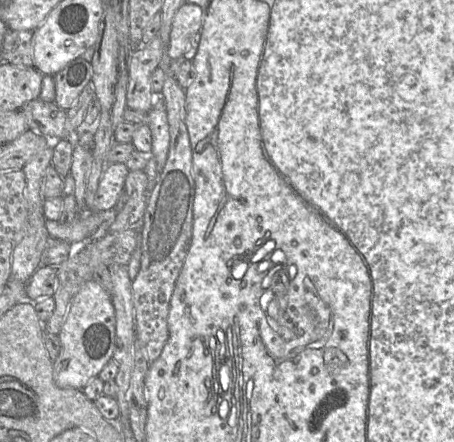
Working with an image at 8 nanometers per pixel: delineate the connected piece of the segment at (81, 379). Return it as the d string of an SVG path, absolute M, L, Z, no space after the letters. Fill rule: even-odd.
M95 279L83 284L71 300L58 333L61 352L54 361L54 380L61 388L83 389L113 358L117 347L115 309L110 295Z

